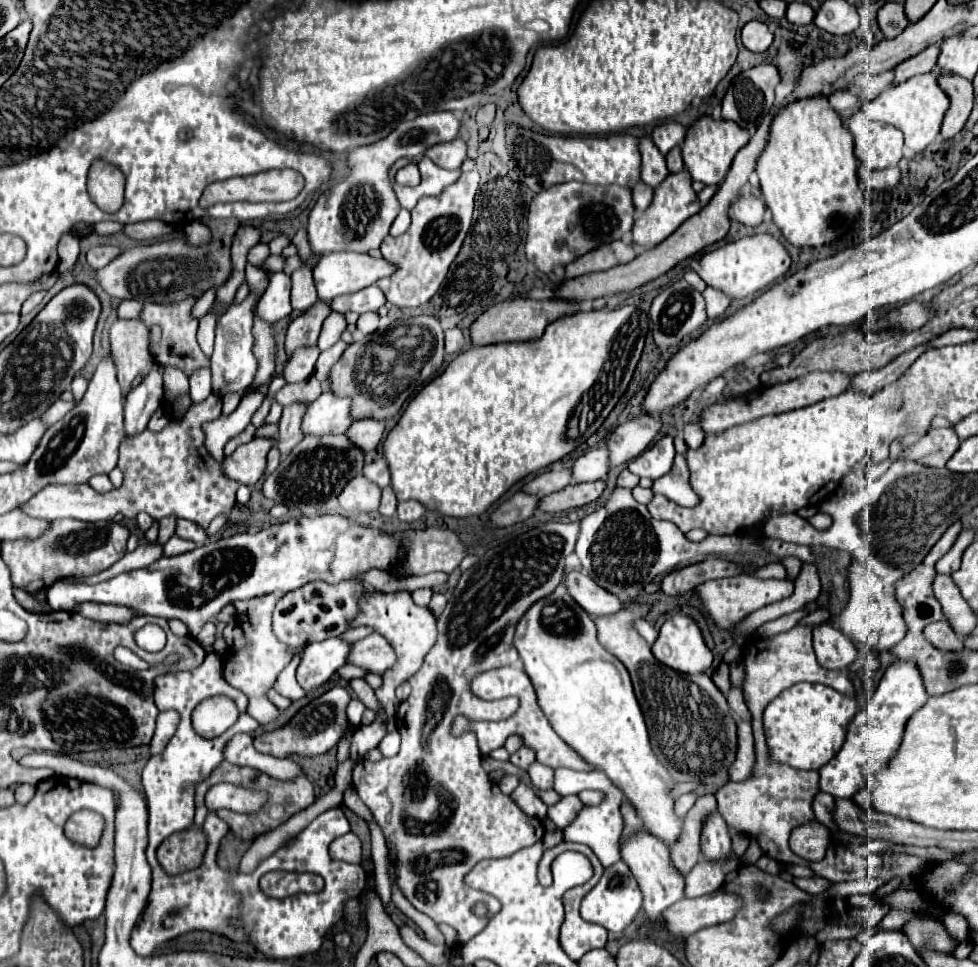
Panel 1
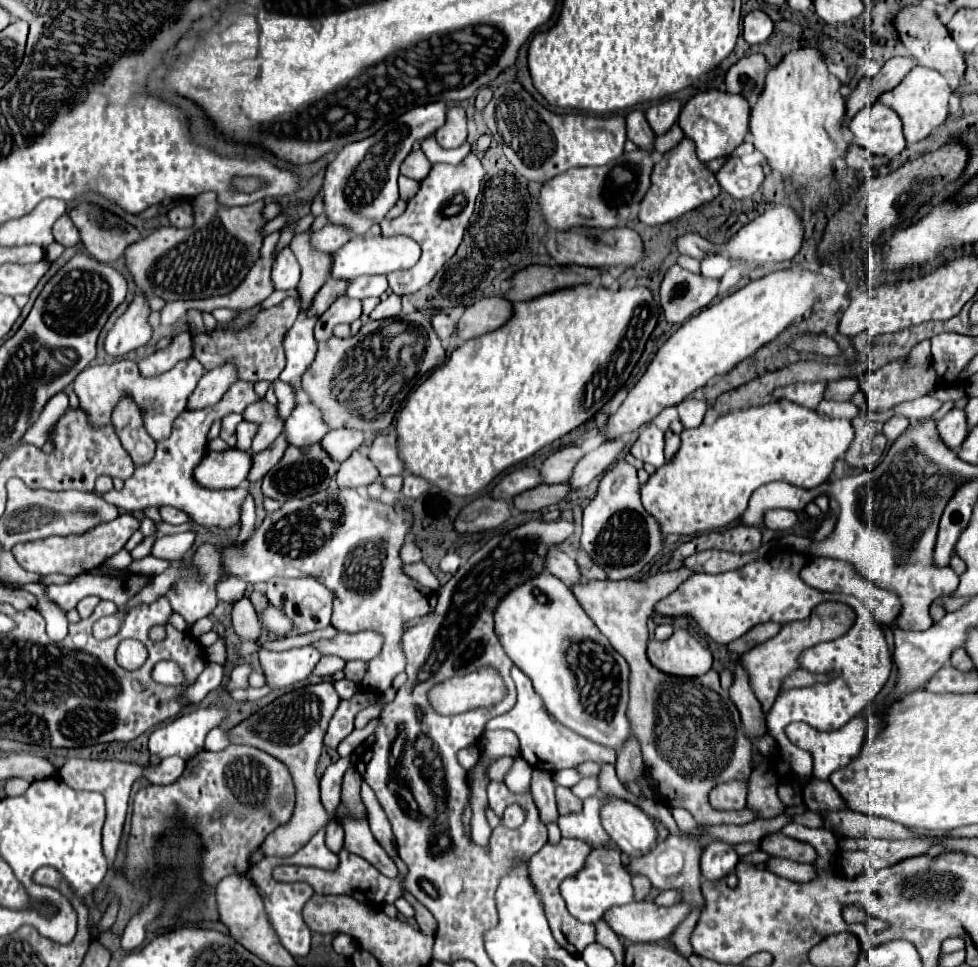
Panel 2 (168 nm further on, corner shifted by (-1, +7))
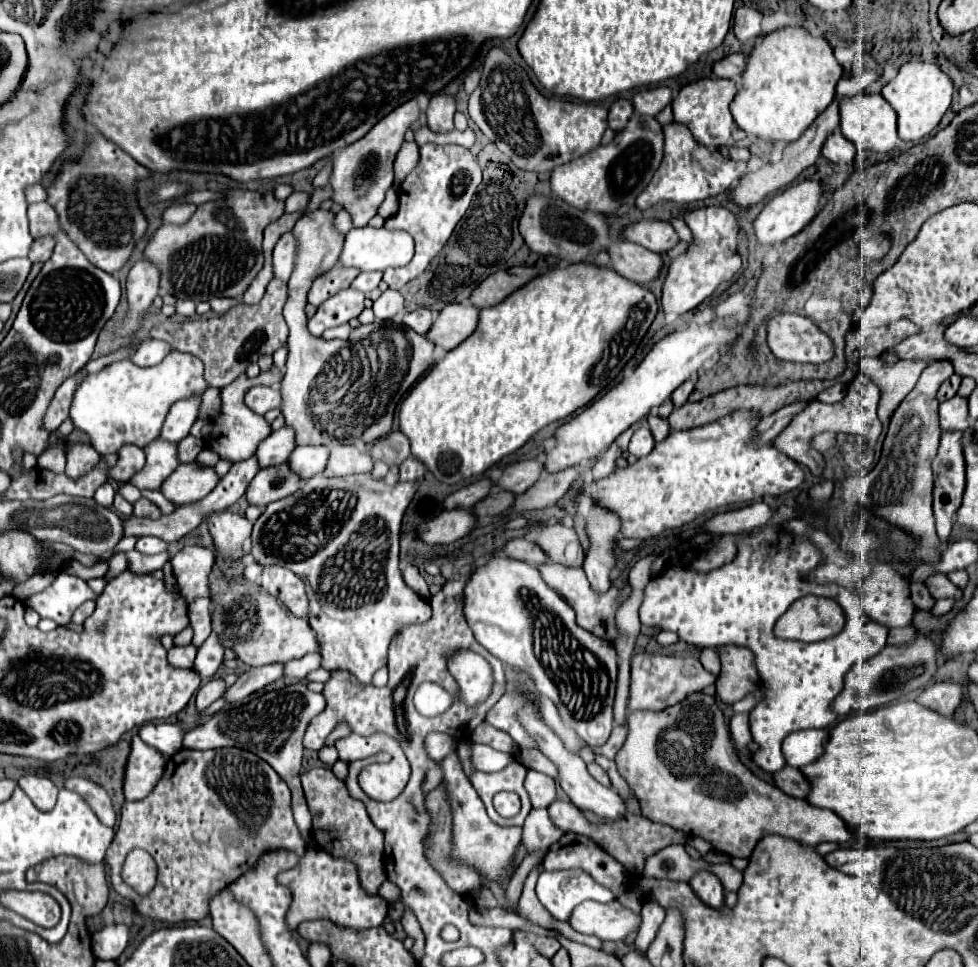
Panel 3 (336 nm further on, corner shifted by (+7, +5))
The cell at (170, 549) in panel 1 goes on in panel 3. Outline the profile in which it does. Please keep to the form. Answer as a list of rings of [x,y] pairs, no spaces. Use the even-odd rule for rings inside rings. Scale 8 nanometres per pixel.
[[[129,551],[127,553],[127,559],[129,559],[129,569],[133,573],[151,573],[151,571],[157,571],[157,569],[163,569],[163,565],[169,561],[169,553],[163,551],[163,553],[157,553],[157,555],[145,555],[145,553],[139,553],[139,551]]]

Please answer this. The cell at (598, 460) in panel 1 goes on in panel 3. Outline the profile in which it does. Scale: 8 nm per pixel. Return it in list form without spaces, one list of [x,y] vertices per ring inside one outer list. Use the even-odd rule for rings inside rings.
[[[537,459],[519,461],[519,463],[515,463],[503,471],[497,485],[507,489],[507,491],[513,491],[515,495],[521,495],[531,485],[535,485],[535,481],[543,475],[543,471],[545,471],[543,461],[537,461]]]

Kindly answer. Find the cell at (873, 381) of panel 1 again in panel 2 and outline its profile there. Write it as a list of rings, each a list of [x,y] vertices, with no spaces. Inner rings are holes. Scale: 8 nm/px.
[[[845,377],[845,379],[839,379],[839,381],[827,383],[827,389],[825,389],[825,397],[823,397],[823,399],[849,401],[855,391],[859,391],[859,379]]]

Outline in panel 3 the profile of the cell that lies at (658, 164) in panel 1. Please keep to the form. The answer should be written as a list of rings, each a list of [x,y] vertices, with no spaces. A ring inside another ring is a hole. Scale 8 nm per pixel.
[[[617,99],[613,105],[611,105],[611,109],[609,109],[609,127],[615,131],[615,133],[619,133],[625,125],[627,125],[627,121],[629,121],[629,117],[633,117],[633,105],[631,105],[631,101],[627,101],[627,99]]]

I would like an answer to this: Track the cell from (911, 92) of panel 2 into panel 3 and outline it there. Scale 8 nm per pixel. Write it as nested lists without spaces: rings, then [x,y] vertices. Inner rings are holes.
[[[905,63],[899,69],[897,77],[881,89],[881,95],[897,113],[899,137],[903,141],[919,141],[937,127],[937,123],[949,109],[953,97],[953,83],[933,63]]]

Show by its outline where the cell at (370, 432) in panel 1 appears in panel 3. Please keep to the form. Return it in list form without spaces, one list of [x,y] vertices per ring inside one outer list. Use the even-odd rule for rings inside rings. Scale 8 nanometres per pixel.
[[[299,445],[291,453],[289,461],[293,471],[297,471],[303,479],[309,479],[315,473],[323,473],[323,469],[327,467],[327,457],[329,457],[327,445]]]

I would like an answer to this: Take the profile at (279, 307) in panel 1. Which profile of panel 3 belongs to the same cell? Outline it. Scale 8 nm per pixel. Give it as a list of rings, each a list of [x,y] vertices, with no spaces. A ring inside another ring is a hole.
[[[285,233],[273,251],[273,277],[275,279],[283,279],[287,281],[291,271],[293,271],[293,263],[295,263],[295,251],[297,251],[297,243],[293,239],[291,233]]]

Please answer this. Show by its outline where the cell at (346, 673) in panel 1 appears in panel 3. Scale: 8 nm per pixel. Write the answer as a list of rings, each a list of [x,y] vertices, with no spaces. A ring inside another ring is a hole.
[[[307,653],[301,659],[295,661],[287,661],[285,663],[285,677],[293,677],[293,679],[305,679],[311,671],[321,667],[321,655],[319,653]]]

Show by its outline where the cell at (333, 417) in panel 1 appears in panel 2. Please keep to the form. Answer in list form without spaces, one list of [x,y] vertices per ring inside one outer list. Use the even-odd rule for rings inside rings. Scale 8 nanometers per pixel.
[[[305,401],[295,407],[295,411],[285,421],[285,439],[289,445],[295,447],[307,447],[313,443],[319,443],[323,435],[329,431],[329,427],[319,417],[319,409]]]

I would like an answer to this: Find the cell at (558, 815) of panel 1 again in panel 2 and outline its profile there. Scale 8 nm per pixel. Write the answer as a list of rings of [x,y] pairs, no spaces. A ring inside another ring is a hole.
[[[597,775],[585,777],[585,779],[579,781],[577,785],[573,785],[571,791],[573,791],[575,795],[579,795],[579,799],[587,799],[587,797],[591,797],[591,795],[597,795],[597,791],[599,791],[599,779],[597,779]]]

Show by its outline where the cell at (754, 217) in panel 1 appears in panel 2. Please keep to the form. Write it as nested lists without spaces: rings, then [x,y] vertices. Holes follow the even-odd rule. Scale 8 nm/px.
[[[729,157],[725,165],[717,171],[717,179],[729,195],[737,199],[751,197],[759,185],[763,183],[763,167],[761,165],[743,165],[739,157]]]

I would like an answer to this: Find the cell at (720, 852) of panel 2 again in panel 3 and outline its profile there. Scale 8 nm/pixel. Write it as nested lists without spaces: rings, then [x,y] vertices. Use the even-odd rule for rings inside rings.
[[[697,871],[695,877],[689,881],[695,893],[699,893],[699,899],[705,901],[709,907],[723,907],[723,885],[719,877],[711,871]]]

